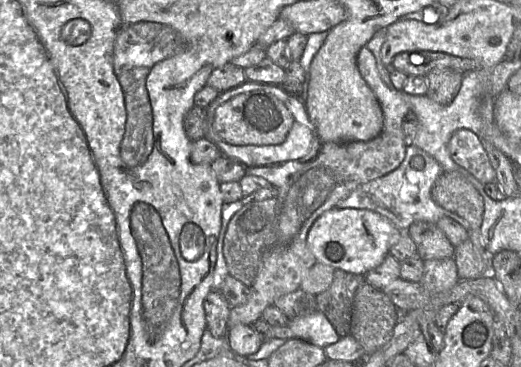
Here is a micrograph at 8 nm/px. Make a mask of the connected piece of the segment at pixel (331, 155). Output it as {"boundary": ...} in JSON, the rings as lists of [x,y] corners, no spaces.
{"boundary":[[[367,47],[360,49],[357,67],[380,103],[384,118],[383,129],[370,141],[325,143],[314,161],[306,163],[283,187],[278,188],[275,219],[267,236],[257,275],[250,286],[249,298],[244,304],[230,309],[228,329],[237,324],[252,325],[276,299],[300,288],[302,278],[317,262],[307,244],[307,234],[313,222],[361,184],[397,169],[405,158],[407,146],[404,141],[403,121],[411,111],[403,97],[405,92],[389,88],[383,82],[377,70],[376,59]]]}

